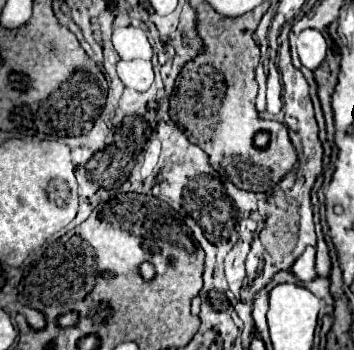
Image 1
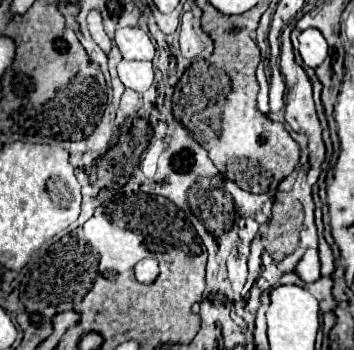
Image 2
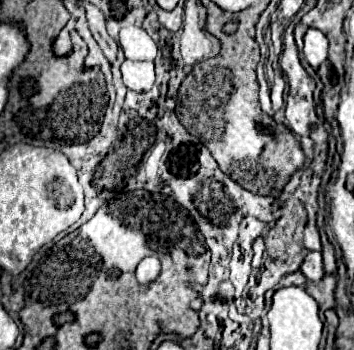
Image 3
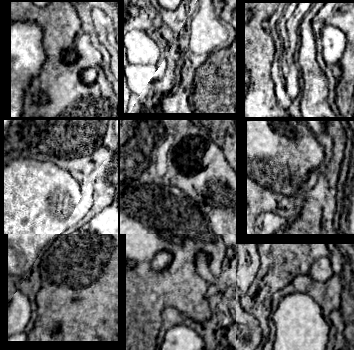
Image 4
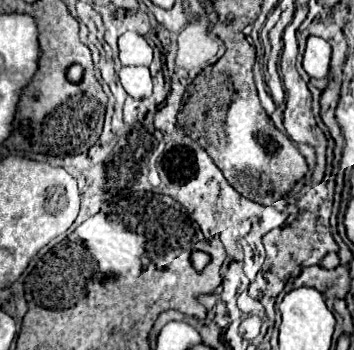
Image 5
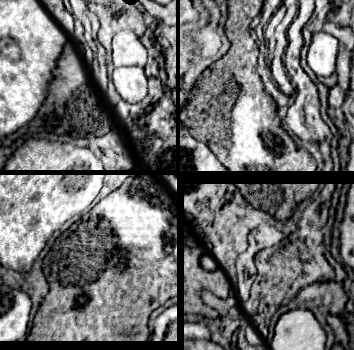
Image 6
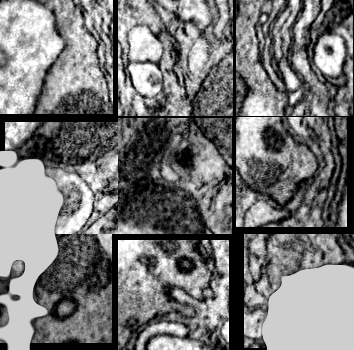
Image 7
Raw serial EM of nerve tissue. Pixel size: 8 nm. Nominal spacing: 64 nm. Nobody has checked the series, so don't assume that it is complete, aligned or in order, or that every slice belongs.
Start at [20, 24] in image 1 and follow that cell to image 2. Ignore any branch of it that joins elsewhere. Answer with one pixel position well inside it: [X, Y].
[24, 1]

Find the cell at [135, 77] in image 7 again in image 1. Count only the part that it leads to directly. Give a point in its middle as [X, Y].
[136, 75]

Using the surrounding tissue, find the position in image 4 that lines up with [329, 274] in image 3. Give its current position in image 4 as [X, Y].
[333, 277]

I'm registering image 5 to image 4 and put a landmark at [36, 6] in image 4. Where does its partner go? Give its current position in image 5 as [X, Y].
[22, 3]

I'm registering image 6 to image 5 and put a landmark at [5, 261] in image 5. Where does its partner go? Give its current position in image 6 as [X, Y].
[19, 241]

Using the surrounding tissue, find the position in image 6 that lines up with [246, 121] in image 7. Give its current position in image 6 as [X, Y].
[247, 129]

